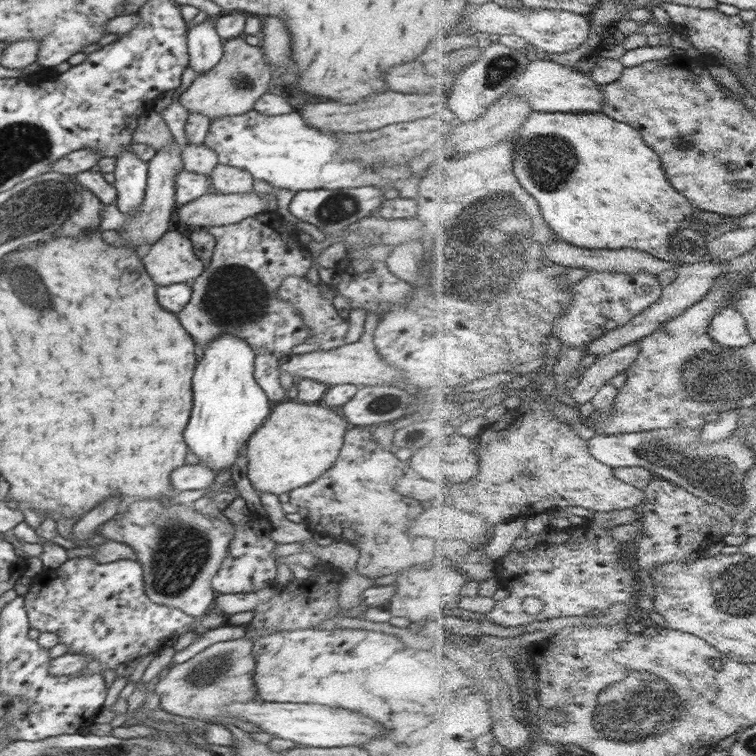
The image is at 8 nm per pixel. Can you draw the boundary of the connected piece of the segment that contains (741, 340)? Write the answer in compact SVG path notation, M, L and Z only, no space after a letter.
M734 306L724 307L718 311L709 333L720 344L730 348L742 348L750 346L755 340L749 331L748 320Z

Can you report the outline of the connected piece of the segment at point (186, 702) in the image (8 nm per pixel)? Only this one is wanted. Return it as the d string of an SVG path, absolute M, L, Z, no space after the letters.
M236 639L212 644L182 664L170 666L168 675L156 685L161 709L171 715L203 720L206 724L226 722L223 706L230 703L262 701L255 682L255 656L251 639Z

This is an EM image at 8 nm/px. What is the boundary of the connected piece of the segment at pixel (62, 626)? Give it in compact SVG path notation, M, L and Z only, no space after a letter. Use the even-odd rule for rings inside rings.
M77 557L75 559L67 559L64 564L61 564L56 569L48 569L45 572L37 574L32 578L32 582L28 592L23 596L23 604L26 605L27 619L30 620L30 628L36 628L40 632L56 632L58 634L58 642L66 644L67 652L70 654L86 654L91 656L91 663L84 667L79 673L74 675L88 675L88 674L103 674L104 670L112 670L116 672L116 676L125 676L128 678L137 664L148 654L157 655L163 646L161 645L162 638L172 636L172 634L180 634L187 626L191 626L197 617L190 616L179 610L178 608L170 608L168 606L160 606L151 602L145 593L143 581L143 568L142 565L136 560L116 560L108 564L100 564L92 557Z

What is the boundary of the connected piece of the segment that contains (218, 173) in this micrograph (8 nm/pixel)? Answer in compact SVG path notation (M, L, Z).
M218 163L209 174L214 190L220 194L246 194L255 192L253 176L240 168Z

